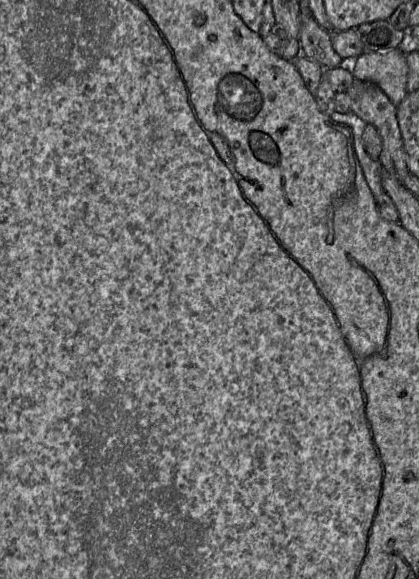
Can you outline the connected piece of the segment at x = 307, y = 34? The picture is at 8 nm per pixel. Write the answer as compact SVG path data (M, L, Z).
M302 16L298 40L301 54L317 62L324 69L346 63L333 48L332 32L322 28L313 16Z

